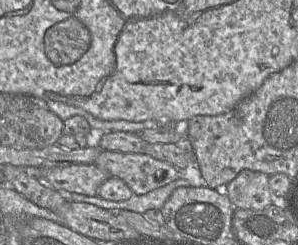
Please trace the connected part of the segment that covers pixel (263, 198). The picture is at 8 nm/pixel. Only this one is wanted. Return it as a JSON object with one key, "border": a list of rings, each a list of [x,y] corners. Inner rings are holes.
{"border":[[[244,169],[222,190],[235,209],[263,210],[273,202],[269,177],[259,171]]]}

